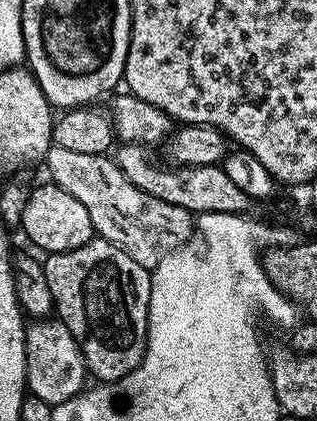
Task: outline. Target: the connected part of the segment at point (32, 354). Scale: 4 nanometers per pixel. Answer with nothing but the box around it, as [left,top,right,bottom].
[25,318,87,404]

